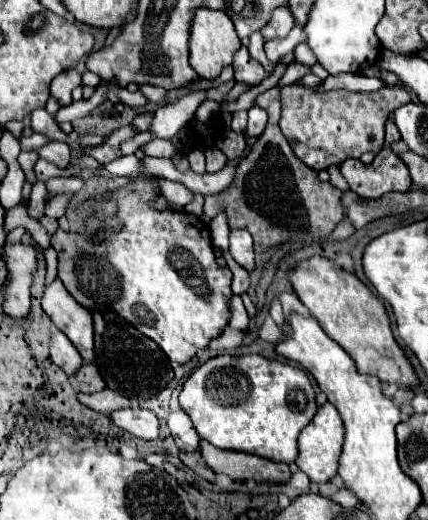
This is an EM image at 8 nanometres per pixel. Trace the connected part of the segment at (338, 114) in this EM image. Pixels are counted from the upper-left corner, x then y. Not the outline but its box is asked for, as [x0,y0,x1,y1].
[281,86,411,170]

